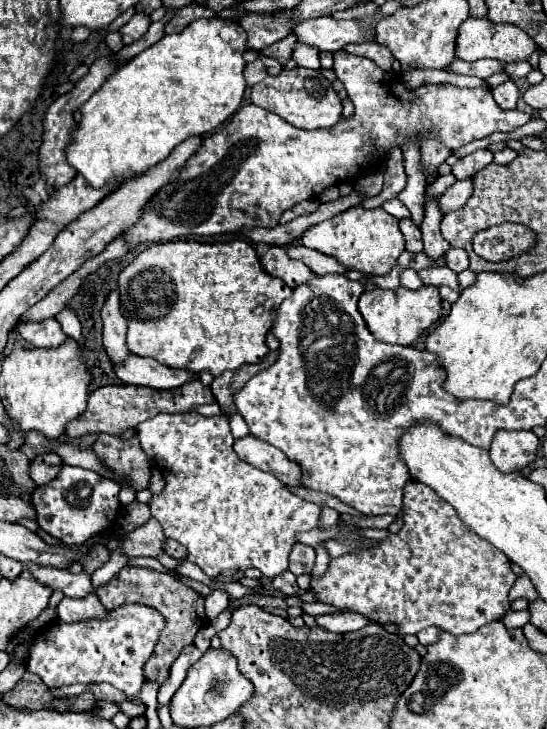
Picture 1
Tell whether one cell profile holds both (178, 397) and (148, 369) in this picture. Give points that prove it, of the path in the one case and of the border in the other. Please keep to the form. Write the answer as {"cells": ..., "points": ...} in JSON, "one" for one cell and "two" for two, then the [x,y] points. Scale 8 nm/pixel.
{"cells":"two","points":[[122,383],[148,386],[149,388],[155,388],[155,390],[172,390],[186,384],[189,380],[198,378],[204,385],[211,385]]}

